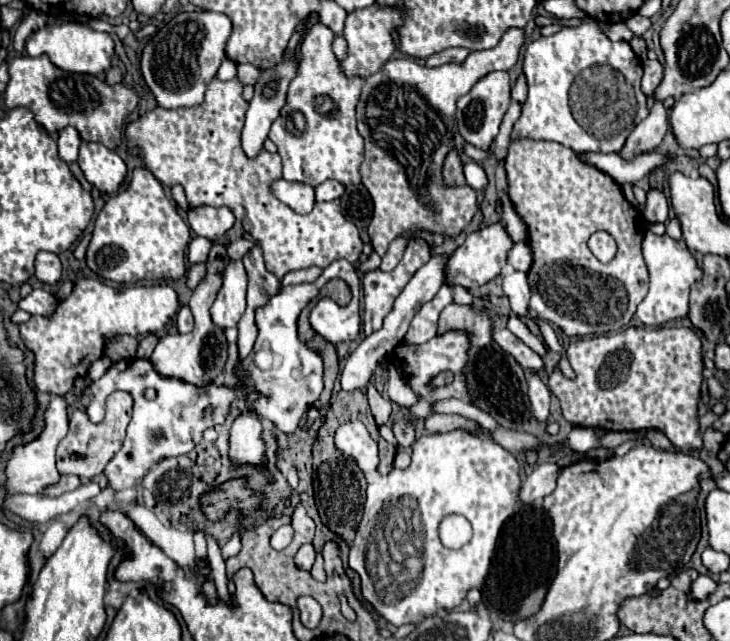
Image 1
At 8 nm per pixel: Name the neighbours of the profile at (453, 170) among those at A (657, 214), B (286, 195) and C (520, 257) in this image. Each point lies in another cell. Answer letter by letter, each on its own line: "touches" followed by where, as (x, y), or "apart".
A: apart
B: apart
C: apart

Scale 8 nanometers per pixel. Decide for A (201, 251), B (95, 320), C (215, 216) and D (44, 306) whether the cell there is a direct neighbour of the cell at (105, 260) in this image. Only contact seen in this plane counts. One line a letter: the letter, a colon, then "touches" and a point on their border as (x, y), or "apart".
A: touches (187, 250)
B: touches (146, 282)
C: touches (188, 225)
D: apart

